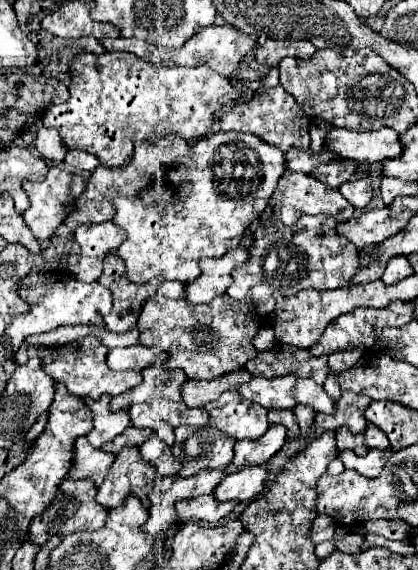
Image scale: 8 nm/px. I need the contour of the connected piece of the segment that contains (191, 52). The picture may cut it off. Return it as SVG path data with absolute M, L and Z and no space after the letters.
M212 24L212 26L208 26L206 30L198 30L180 50L160 50L158 46L152 46L152 44L148 44L148 42L144 42L144 40L136 40L136 38L128 38L128 40L124 40L124 38L116 38L116 40L104 40L102 42L102 46L106 48L106 50L126 50L126 52L132 52L132 54L136 54L138 58L142 58L142 60L146 60L146 62L152 62L152 64L158 64L158 66L208 66L208 68L212 68L214 72L218 72L218 74L222 74L222 76L226 76L226 78L230 78L234 72L236 72L236 68L238 68L238 64L240 64L240 60L246 56L246 52L250 52L254 46L256 46L256 42L258 42L258 36L254 36L254 34L244 34L244 32L240 32L240 30L236 30L234 26L230 26L230 24L224 24L224 26L216 26L216 24Z

